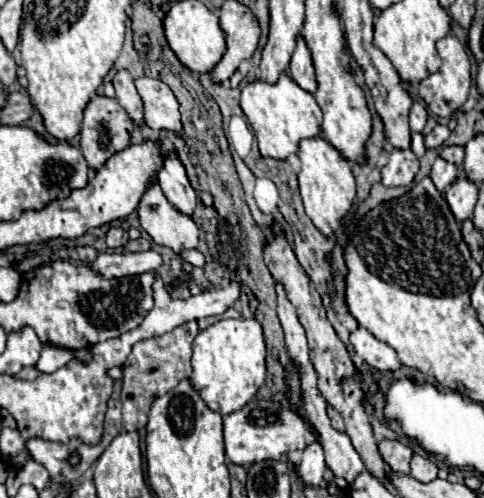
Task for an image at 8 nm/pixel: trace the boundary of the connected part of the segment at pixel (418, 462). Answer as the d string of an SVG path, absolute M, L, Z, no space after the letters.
M414 454L412 462L410 462L410 468L412 468L412 478L416 478L420 482L436 480L438 468L436 468L436 464L430 458L422 458L420 454Z

